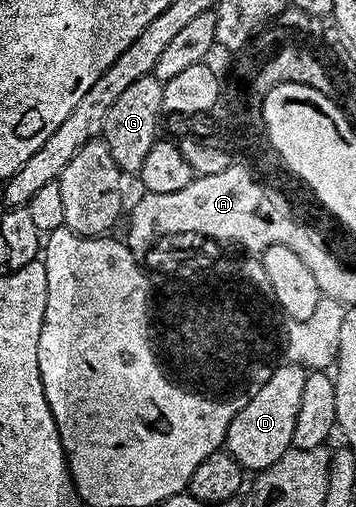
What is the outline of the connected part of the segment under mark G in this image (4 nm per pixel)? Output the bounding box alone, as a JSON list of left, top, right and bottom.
[102,75,164,174]

